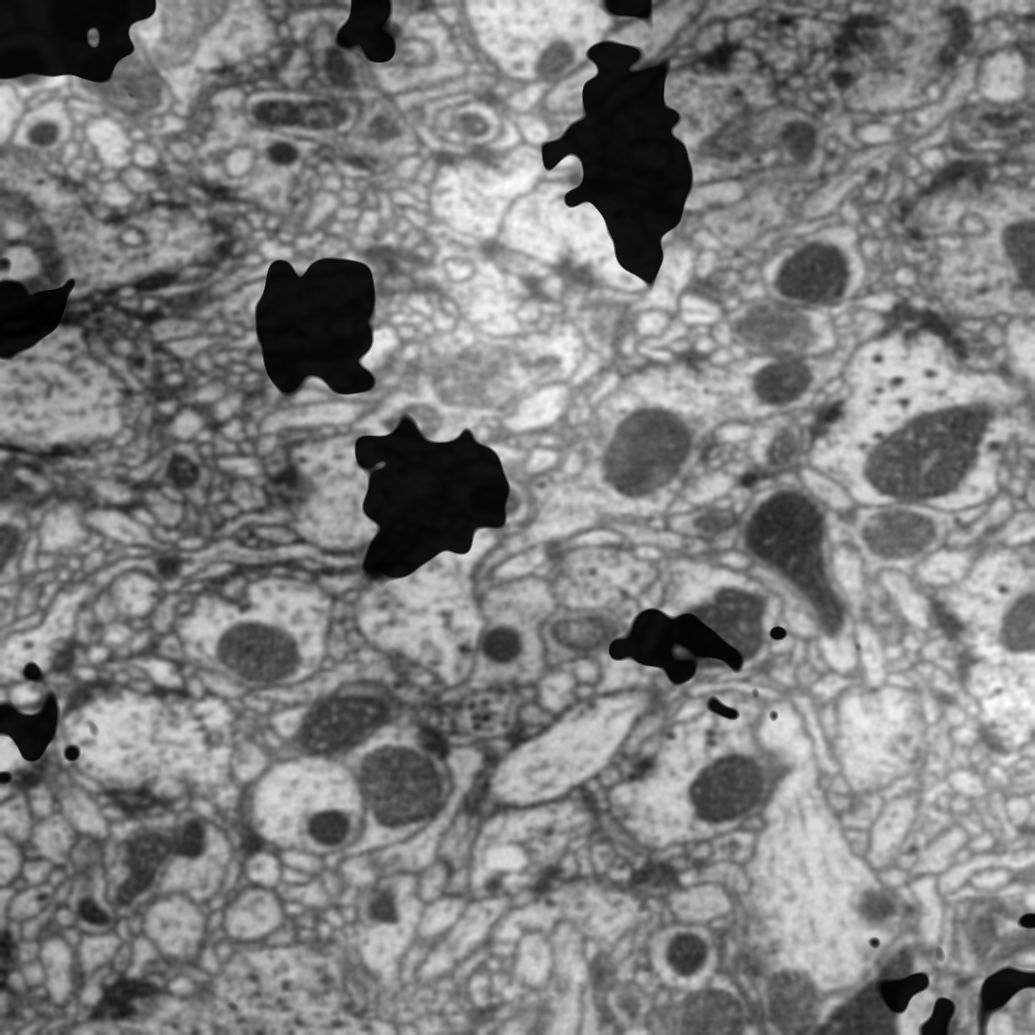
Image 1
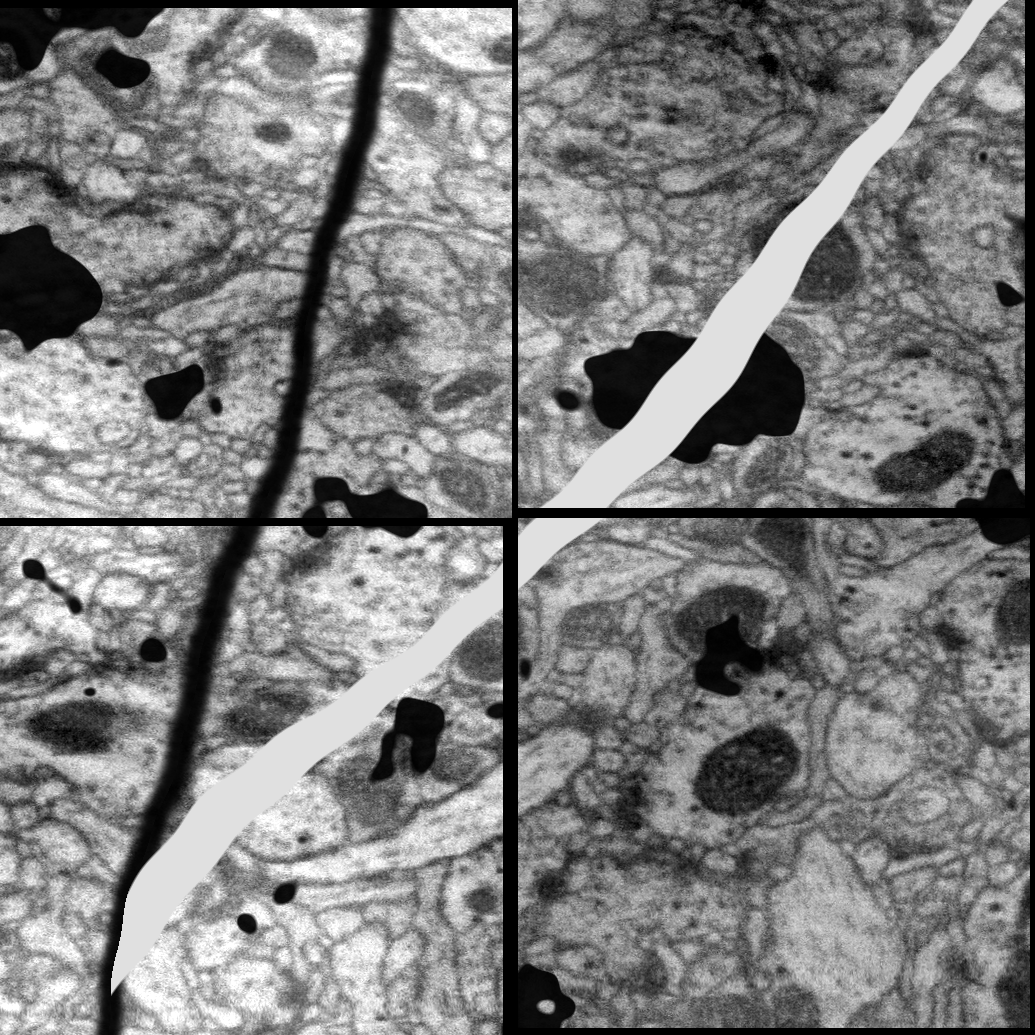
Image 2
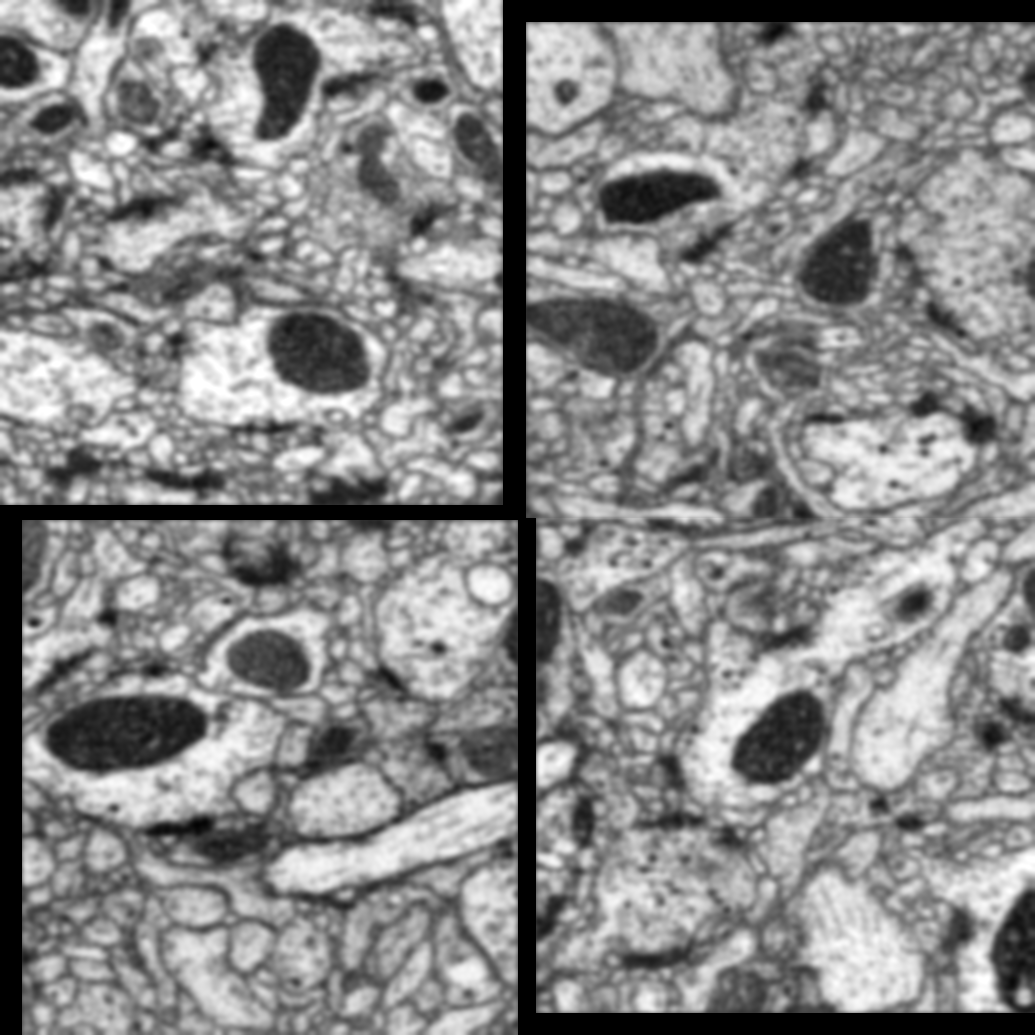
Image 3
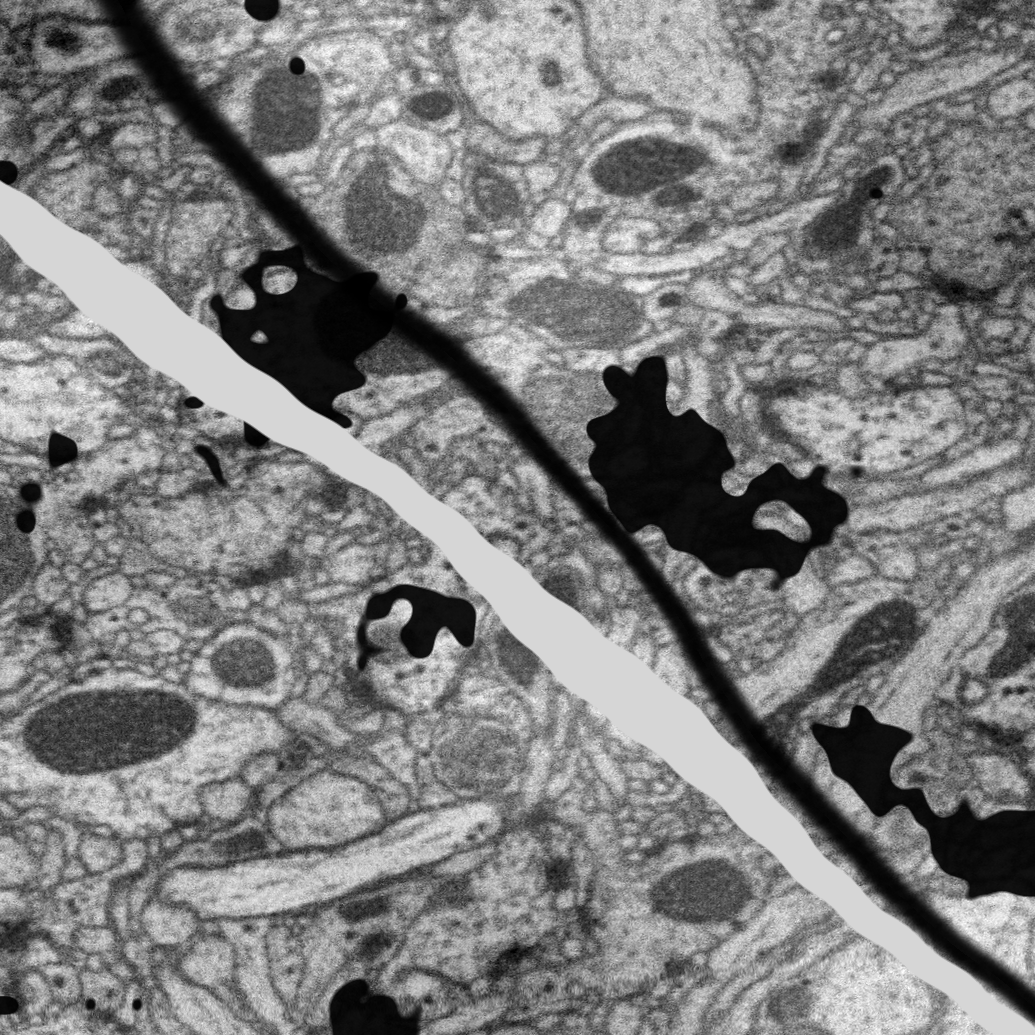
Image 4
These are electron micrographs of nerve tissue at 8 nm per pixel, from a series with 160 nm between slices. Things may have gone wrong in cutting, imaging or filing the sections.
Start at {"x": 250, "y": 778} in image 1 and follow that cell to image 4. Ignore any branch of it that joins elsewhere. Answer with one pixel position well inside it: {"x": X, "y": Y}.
{"x": 229, "y": 801}

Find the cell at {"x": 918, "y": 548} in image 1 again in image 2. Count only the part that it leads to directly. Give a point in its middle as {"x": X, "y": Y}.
{"x": 910, "y": 531}

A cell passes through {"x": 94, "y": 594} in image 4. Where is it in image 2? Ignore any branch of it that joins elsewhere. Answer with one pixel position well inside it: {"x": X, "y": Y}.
{"x": 119, "y": 592}

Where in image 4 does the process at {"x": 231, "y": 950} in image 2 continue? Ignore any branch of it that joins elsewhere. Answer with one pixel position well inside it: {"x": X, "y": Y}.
{"x": 212, "y": 964}

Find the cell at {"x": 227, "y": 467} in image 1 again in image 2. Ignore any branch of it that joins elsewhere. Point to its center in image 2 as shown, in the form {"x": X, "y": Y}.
{"x": 255, "y": 468}

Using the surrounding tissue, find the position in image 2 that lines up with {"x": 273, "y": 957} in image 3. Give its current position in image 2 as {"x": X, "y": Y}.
{"x": 226, "y": 970}

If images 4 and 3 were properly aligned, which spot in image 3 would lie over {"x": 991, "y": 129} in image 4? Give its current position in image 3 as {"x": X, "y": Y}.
{"x": 986, "y": 168}

